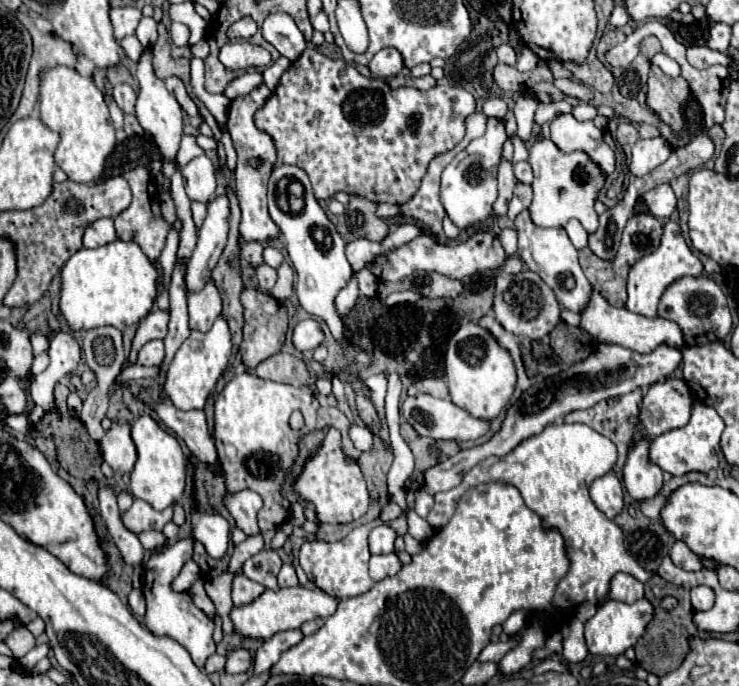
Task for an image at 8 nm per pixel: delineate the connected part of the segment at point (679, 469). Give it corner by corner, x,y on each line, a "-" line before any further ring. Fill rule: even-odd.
695,403
691,411
691,419
685,427
667,431
659,437
655,437
649,445
649,461
659,465
665,473
671,473
675,477
685,475
689,471
701,471
709,473
711,469
717,469
719,465
719,437
723,433
723,419
717,415
717,411
709,405

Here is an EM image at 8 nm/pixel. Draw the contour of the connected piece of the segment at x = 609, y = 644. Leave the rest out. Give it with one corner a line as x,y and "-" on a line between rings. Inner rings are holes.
615,599
605,601
603,605
597,607
597,613
585,623
585,641
587,641
589,653
611,655
611,657
625,653
645,633
645,627
651,617
653,617
653,605
647,599
639,599
631,605

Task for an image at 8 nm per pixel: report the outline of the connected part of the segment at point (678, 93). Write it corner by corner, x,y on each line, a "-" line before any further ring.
651,65
647,81
647,105
657,119
669,125
675,133
685,135
687,127
681,117
681,103
689,97
689,85
683,77
669,77
659,67

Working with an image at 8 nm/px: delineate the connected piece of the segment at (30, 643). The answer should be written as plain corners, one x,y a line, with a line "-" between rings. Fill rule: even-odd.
19,627
13,633
9,633
9,637
5,639
5,645
15,653
17,659
21,659
27,651
35,647
35,637
25,627

